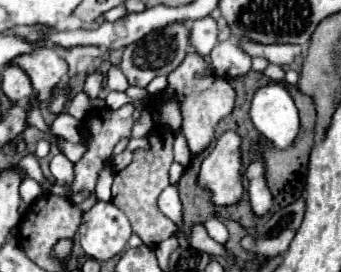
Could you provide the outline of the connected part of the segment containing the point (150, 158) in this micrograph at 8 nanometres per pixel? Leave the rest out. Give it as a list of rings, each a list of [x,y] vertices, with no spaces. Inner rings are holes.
[[[168,127],[154,129],[148,135],[148,141],[150,141],[150,147],[148,149],[136,149],[132,163],[114,175],[112,203],[120,211],[126,213],[126,217],[132,223],[134,233],[144,241],[144,245],[156,247],[160,241],[176,235],[176,231],[178,231],[174,227],[174,223],[166,215],[162,215],[158,209],[158,197],[169,185],[169,169],[174,162],[174,131],[170,131]]]

